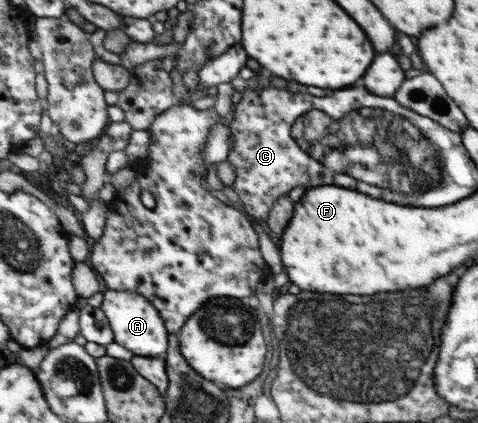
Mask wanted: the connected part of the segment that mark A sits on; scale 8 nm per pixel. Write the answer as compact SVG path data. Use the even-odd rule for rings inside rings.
M107 289L102 302L102 310L110 319L110 326L116 334L115 342L138 356L160 356L168 350L168 328L162 320L161 312L154 304L138 292Z

